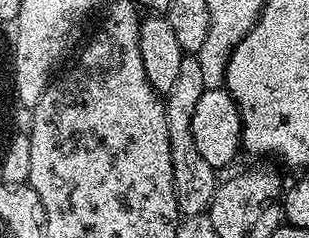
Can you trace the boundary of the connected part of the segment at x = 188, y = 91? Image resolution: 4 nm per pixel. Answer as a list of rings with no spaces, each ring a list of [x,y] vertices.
[[[186,55],[181,66],[178,67],[177,80],[164,101],[167,135],[170,140],[171,170],[174,172],[175,199],[185,218],[194,216],[197,218],[207,212],[218,184],[217,170],[210,167],[210,163],[199,154],[193,135],[195,106],[205,90],[199,58],[194,55]]]

